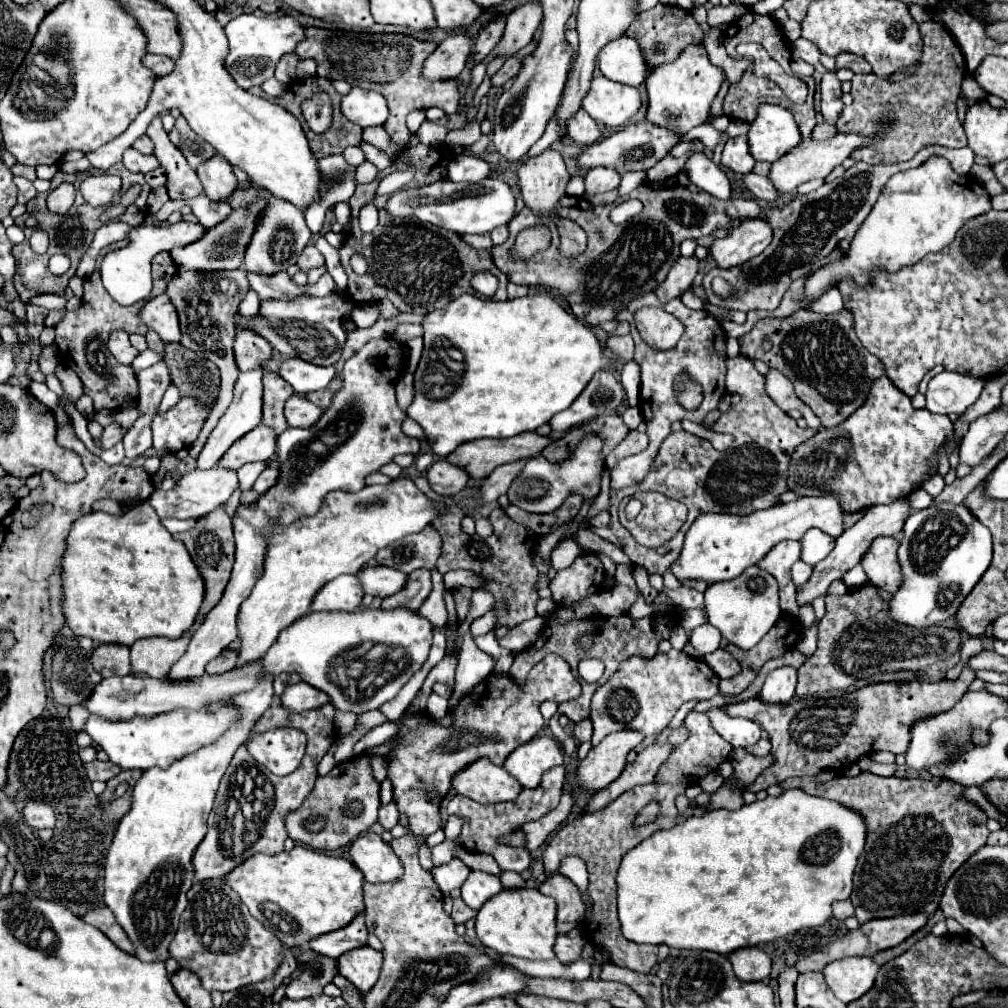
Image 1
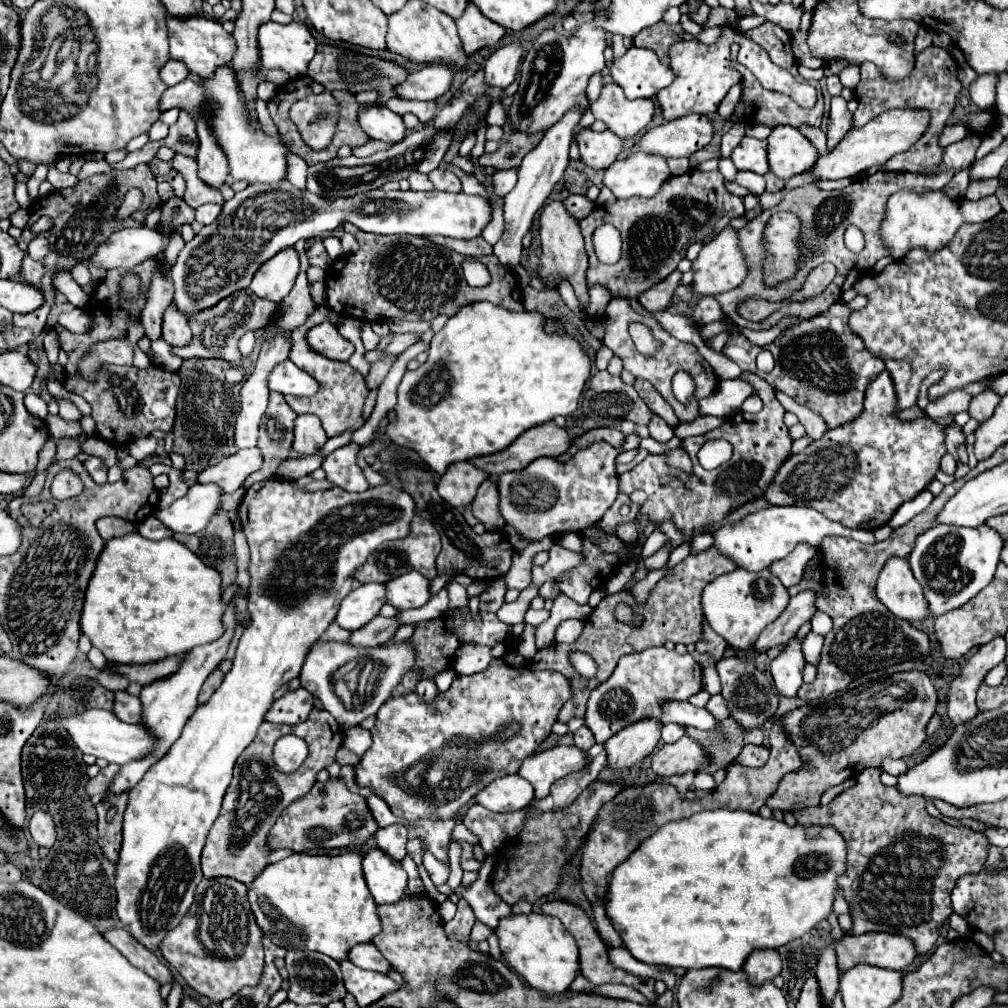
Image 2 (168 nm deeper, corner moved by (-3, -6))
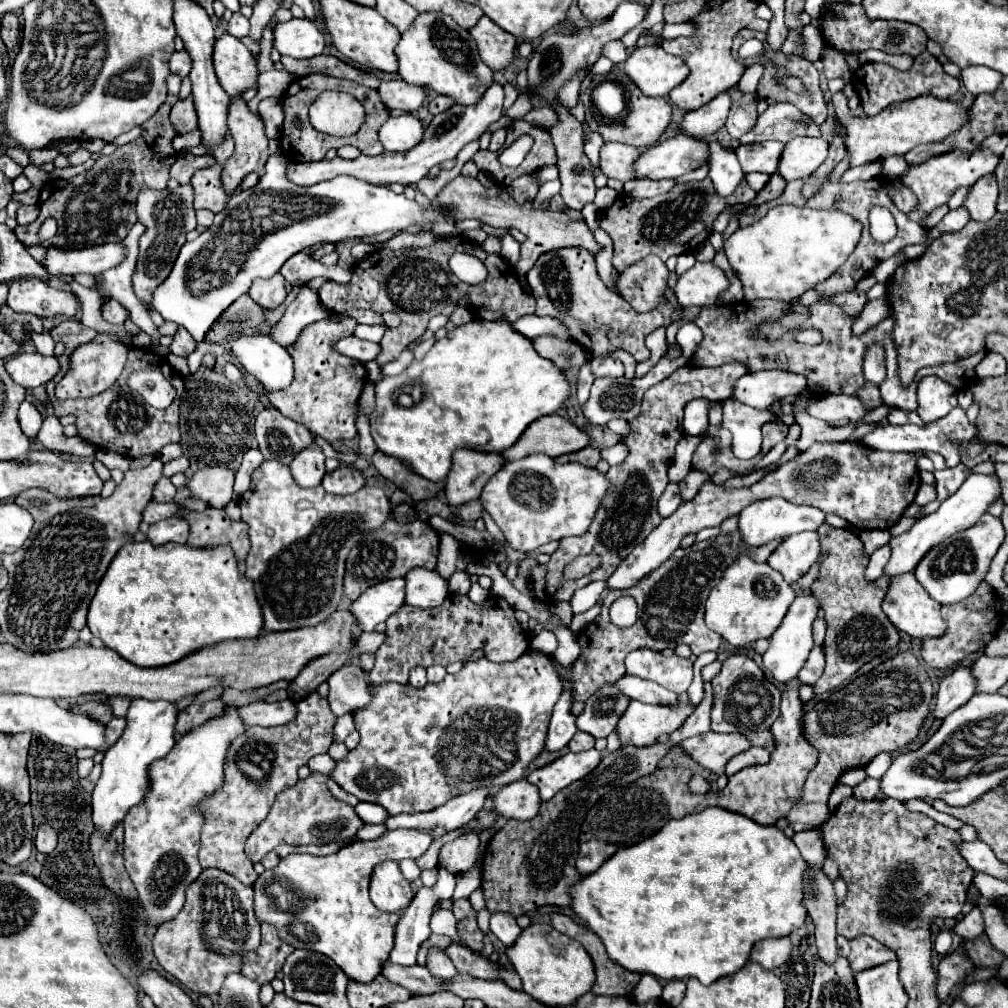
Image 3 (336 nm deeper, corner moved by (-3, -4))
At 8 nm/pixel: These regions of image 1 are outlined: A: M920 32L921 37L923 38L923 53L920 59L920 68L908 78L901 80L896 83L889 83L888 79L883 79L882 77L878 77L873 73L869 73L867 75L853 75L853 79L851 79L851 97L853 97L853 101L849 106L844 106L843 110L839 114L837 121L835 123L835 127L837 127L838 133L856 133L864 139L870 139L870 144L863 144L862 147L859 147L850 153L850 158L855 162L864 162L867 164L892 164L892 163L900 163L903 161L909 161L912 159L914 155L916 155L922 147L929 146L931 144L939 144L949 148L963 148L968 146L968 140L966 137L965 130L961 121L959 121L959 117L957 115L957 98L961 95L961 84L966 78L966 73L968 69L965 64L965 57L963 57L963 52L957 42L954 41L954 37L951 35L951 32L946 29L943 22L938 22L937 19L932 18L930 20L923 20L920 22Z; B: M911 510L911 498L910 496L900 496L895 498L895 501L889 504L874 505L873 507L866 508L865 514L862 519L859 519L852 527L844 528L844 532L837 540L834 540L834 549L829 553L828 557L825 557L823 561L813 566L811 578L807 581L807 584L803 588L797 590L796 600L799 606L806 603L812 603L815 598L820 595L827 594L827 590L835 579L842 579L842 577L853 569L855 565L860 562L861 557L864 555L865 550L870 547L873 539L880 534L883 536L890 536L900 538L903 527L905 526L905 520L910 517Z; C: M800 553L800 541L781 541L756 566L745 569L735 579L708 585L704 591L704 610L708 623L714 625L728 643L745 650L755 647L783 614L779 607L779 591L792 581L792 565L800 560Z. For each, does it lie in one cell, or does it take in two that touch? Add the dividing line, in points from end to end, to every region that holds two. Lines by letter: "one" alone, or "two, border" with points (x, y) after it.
A: one
B: one
C: two, border (756, 566), (768, 572), (780, 588)

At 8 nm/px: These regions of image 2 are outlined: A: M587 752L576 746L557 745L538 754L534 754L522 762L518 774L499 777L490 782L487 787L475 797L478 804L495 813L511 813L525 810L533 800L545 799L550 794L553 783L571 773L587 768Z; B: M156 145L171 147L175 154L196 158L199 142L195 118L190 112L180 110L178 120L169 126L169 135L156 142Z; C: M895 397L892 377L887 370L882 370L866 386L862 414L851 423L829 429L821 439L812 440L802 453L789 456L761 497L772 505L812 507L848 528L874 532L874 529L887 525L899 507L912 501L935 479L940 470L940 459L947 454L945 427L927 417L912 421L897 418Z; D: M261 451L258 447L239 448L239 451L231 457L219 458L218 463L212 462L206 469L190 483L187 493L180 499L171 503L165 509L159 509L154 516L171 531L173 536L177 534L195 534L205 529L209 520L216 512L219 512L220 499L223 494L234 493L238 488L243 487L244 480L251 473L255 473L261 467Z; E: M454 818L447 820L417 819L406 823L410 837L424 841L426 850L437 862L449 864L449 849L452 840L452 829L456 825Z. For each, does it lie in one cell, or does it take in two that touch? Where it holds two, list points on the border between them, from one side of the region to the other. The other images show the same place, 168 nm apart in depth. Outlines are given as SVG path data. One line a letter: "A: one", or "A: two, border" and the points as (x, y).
A: two, border (517, 774), (525, 778), (532, 785), (535, 799)
B: one
C: one
D: two, border (194, 481), (201, 483), (212, 482), (223, 493)
E: one

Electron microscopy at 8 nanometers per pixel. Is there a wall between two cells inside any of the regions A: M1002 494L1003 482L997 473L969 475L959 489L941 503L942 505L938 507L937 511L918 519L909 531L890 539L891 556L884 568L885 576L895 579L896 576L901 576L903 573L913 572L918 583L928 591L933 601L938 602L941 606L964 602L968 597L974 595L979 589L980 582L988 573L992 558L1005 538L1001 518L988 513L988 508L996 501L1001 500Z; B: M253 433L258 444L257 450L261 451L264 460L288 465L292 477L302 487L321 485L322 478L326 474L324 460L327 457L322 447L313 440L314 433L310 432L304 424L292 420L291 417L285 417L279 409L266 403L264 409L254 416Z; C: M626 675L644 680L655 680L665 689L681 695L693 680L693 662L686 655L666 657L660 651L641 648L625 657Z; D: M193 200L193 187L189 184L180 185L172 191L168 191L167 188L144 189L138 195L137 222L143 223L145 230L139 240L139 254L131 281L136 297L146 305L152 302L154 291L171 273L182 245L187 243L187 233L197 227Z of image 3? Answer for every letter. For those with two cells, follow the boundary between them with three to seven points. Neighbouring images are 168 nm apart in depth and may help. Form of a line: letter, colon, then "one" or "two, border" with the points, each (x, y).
A: two, border (987, 512), (971, 526), (954, 532), (936, 544), (923, 556), (912, 569), (913, 571)
B: two, border (313, 440), (291, 459), (289, 465)
C: one
D: one

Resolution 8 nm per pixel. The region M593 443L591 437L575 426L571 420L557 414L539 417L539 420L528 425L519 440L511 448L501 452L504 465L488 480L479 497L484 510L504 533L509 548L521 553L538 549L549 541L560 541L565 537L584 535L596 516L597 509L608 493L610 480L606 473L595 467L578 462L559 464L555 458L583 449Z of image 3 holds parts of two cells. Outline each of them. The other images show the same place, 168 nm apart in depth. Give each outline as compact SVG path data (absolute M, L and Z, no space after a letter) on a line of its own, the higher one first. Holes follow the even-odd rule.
M557 414L539 417L528 425L511 448L501 452L504 461L518 461L532 454L558 458L593 443L591 437L571 420Z
M532 454L518 461L505 461L503 467L488 480L479 497L484 510L504 533L509 548L521 553L538 549L549 541L584 535L596 516L597 509L608 493L610 480L606 473L578 462L559 464L555 458Z

